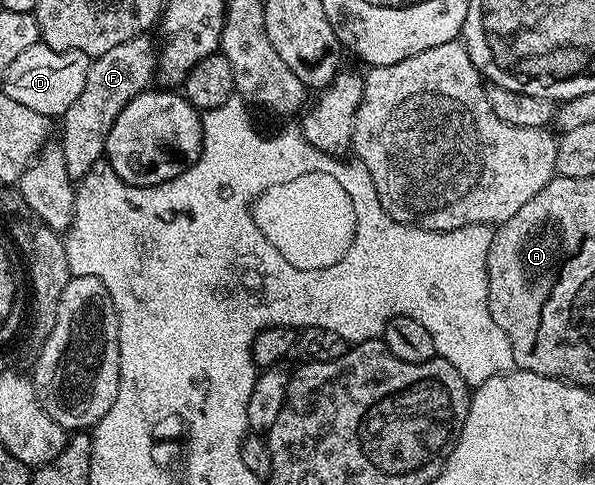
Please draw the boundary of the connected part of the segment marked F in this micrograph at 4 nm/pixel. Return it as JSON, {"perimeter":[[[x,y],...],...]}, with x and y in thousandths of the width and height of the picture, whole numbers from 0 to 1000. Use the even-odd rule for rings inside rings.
{"perimeter":[[[239,72],[213,89],[200,89],[200,97],[187,97],[187,105],[151,124],[146,171],[139,171],[139,188],[133,188],[133,204],[126,204],[126,212],[119,212],[119,221],[113,221],[109,239],[99,249],[99,258],[103,258],[99,297],[106,311],[106,328],[113,328],[116,365],[124,369],[141,365],[146,353],[153,353],[158,340],[171,330],[180,270],[187,270],[187,254],[193,254],[200,229],[207,229],[207,221],[213,221],[213,212],[220,204],[227,204],[239,188],[252,181],[250,163],[261,155],[266,111],[261,107],[261,93],[255,93],[249,85],[250,80],[249,74]]]}

